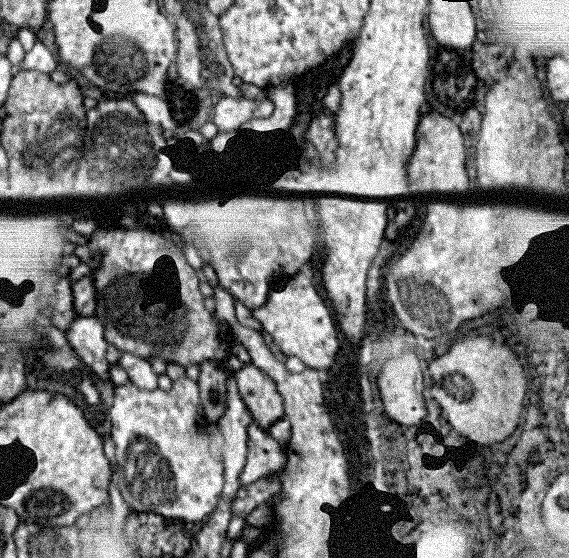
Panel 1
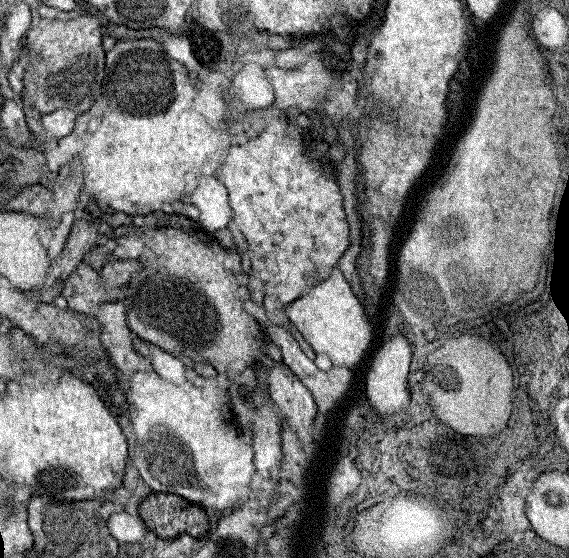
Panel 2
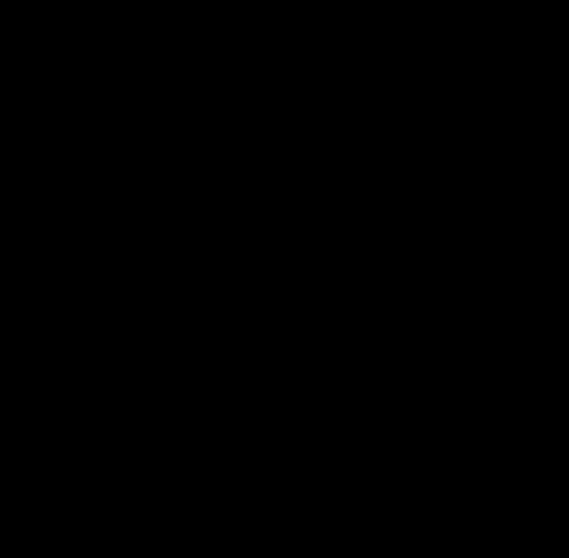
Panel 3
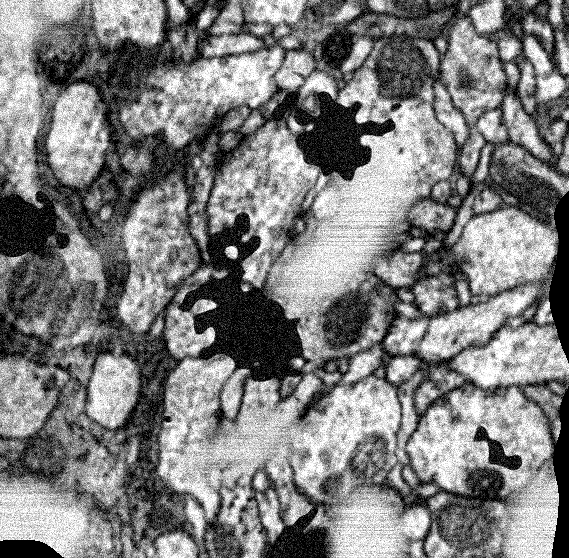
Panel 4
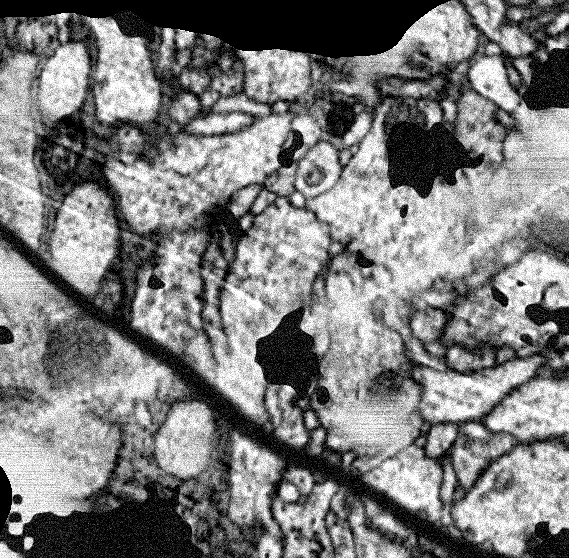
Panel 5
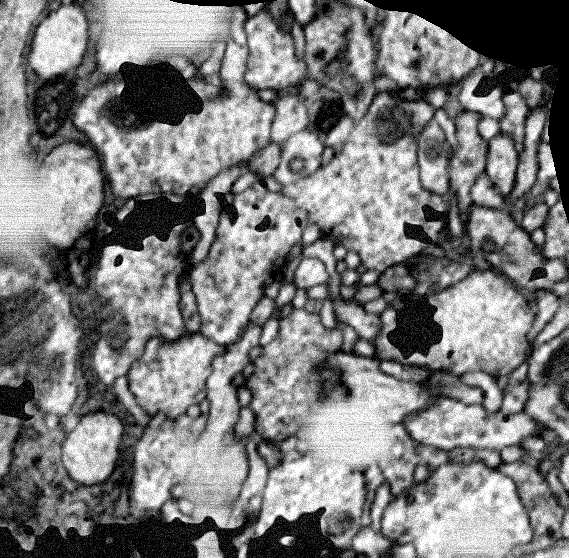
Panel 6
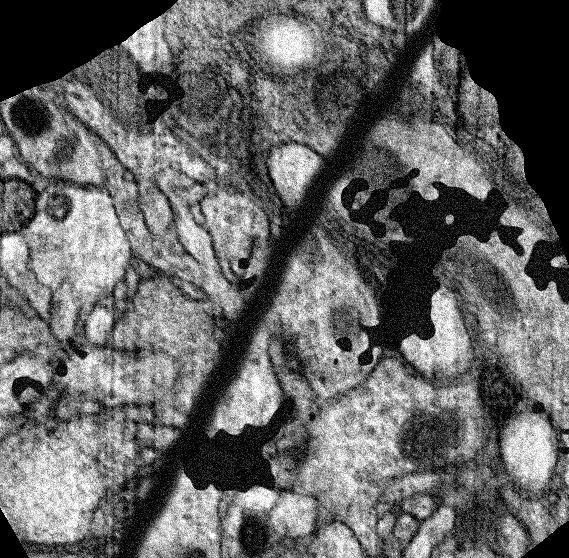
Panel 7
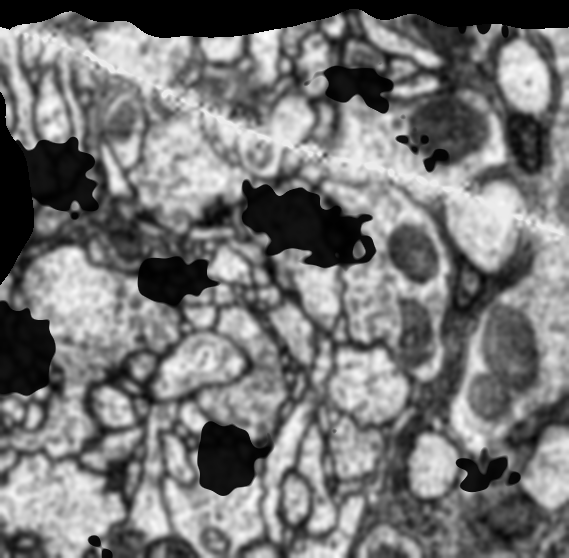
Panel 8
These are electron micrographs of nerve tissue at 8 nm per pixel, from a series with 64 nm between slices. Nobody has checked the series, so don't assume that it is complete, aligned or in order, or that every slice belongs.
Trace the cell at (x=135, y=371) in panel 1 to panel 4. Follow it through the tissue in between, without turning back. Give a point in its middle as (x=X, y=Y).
(x=363, y=365)

